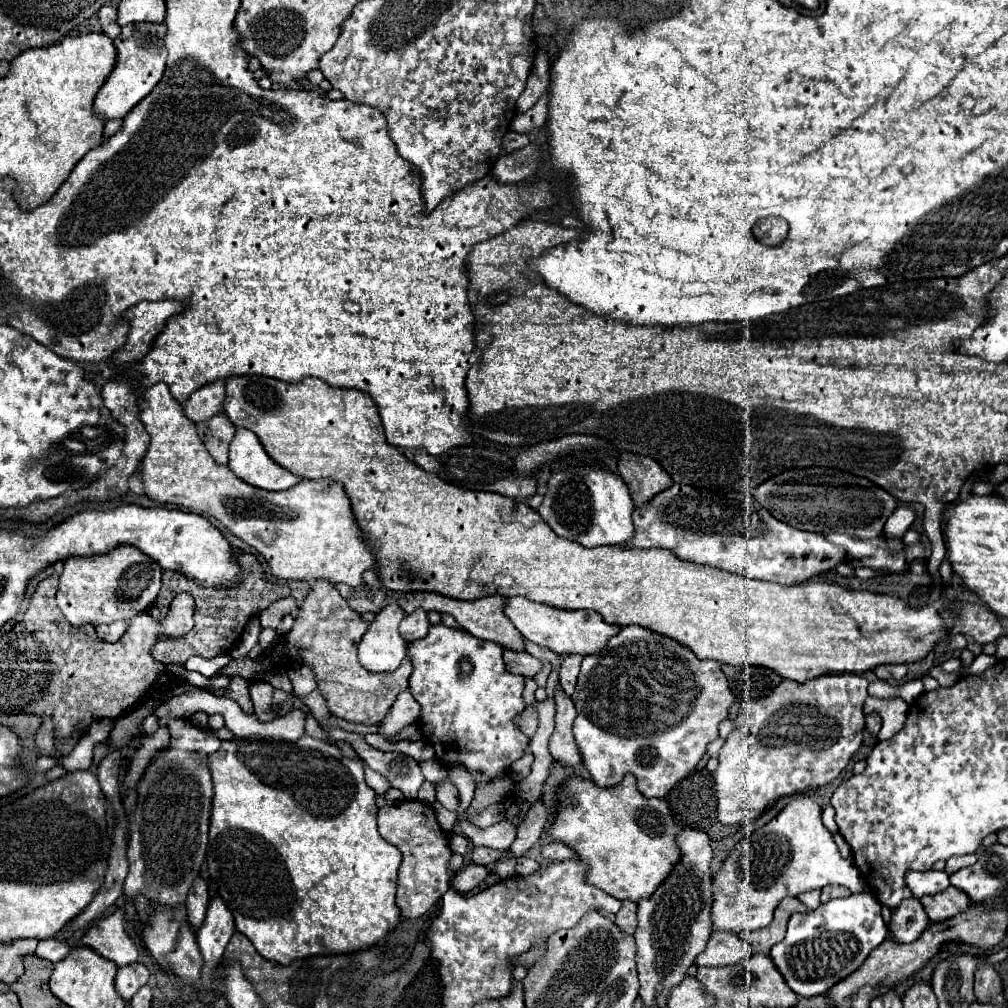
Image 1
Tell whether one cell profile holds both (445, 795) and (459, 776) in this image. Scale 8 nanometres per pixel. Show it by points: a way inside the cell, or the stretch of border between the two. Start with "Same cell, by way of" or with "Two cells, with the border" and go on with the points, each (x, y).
Two cells, with the border (447, 775), (458, 789), (459, 808), (456, 812)

